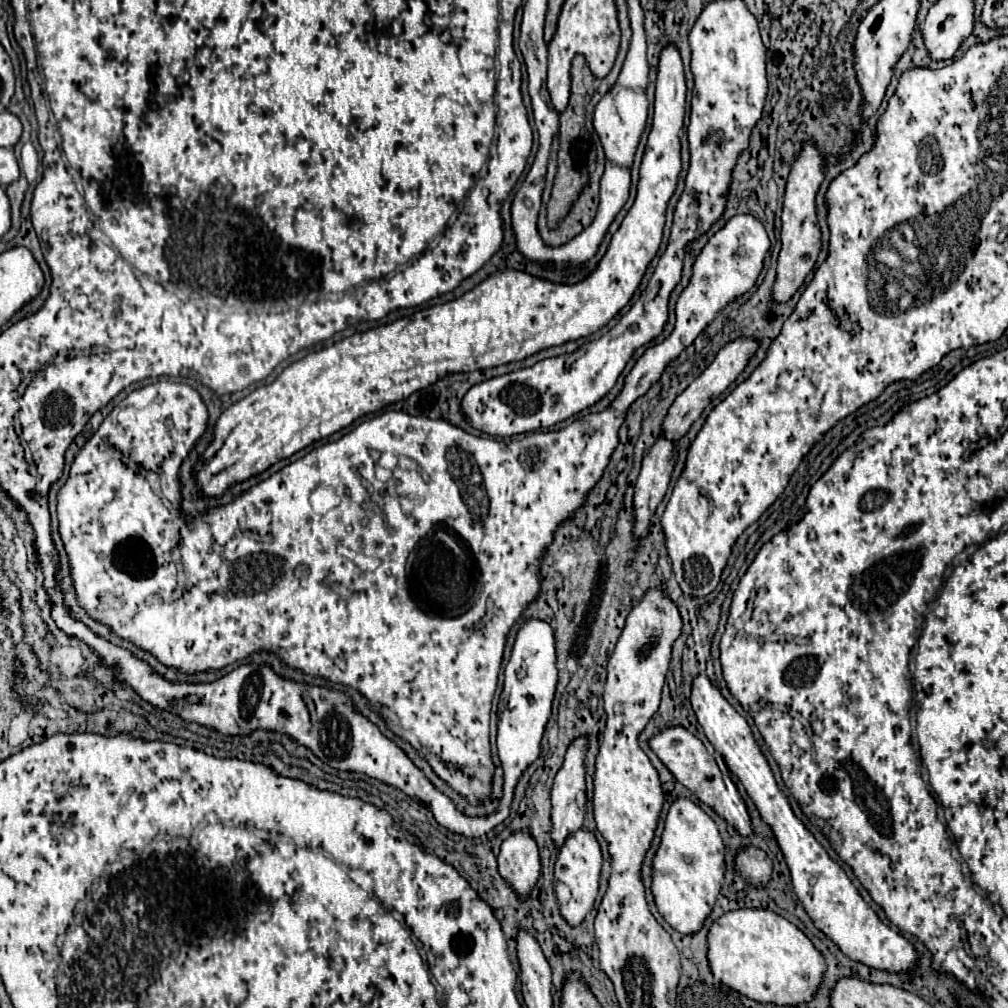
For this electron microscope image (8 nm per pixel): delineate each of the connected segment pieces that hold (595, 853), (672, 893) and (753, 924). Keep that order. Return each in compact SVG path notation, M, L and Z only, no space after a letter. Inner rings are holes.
M584 828L572 832L564 840L564 844L560 848L560 854L556 858L556 866L554 866L554 878L558 882L564 882L572 892L572 898L568 900L568 904L564 904L560 908L562 916L568 920L568 924L578 926L586 918L586 914L592 910L594 900L598 896L600 870L602 870L602 852L600 852L600 844L598 844L594 832L584 830Z
M674 800L666 816L662 842L652 860L652 896L658 912L680 934L698 932L714 908L722 880L724 842L716 822L692 800Z
M758 908L732 910L712 922L708 930L708 962L714 978L720 980L722 984L742 992L752 1000L772 1004L802 1004L810 1000L816 992L816 986L822 980L822 972L826 972L822 954L794 924L790 924L786 918L770 910Z

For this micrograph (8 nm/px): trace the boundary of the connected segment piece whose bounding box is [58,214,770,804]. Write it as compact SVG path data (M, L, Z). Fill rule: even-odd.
M738 214L738 216L732 216L708 242L706 246L700 250L700 254L694 258L694 264L692 264L692 278L688 282L688 286L680 292L678 296L678 302L676 302L676 324L674 324L674 330L672 334L662 340L660 344L654 344L650 346L634 364L634 368L630 370L630 374L624 378L624 388L620 392L620 396L616 396L616 400L602 412L596 412L596 414L588 414L580 420L574 420L570 426L558 430L558 432L536 432L536 434L528 434L520 440L514 440L514 450L502 450L502 442L495 437L487 436L470 436L466 434L464 430L448 424L446 420L432 420L432 418L426 418L426 416L410 416L406 412L384 412L382 416L374 416L366 422L362 422L358 428L354 428L348 436L342 436L340 440L336 442L328 442L320 448L314 448L310 454L302 456L300 460L284 466L282 470L278 470L276 474L272 474L270 478L262 480L260 484L252 486L248 492L242 492L232 504L226 504L226 506L214 506L214 508L208 508L204 510L200 516L204 520L212 520L210 524L216 524L214 530L210 530L210 524L206 524L204 520L196 520L192 524L186 524L182 520L178 520L176 516L170 514L170 508L162 502L162 498L170 500L172 504L180 504L180 478L178 478L178 472L180 472L180 466L182 462L186 460L188 452L196 446L196 442L200 440L200 436L206 432L206 424L208 424L208 408L204 404L204 400L200 398L200 394L190 386L190 384L182 384L182 382L156 382L156 384L150 384L150 386L144 386L136 392L132 392L126 400L122 400L112 412L110 416L100 424L100 428L94 432L94 436L86 442L86 446L78 452L72 468L70 468L70 478L66 480L64 488L60 490L58 494L58 520L60 520L60 536L64 540L64 546L66 546L66 552L70 556L70 568L72 568L72 578L74 578L74 586L76 586L76 592L78 592L78 600L80 604L86 608L86 612L108 624L118 636L122 638L128 638L132 640L136 646L152 652L162 664L166 666L176 666L180 668L182 672L186 674L192 674L192 672L200 672L200 670L218 670L218 668L224 668L236 660L242 660L246 658L250 652L254 650L272 650L272 652L278 652L282 656L282 660L294 668L302 668L304 672L308 674L318 674L318 676L324 676L328 678L330 682L336 682L336 684L346 684L346 686L352 686L352 688L358 688L360 692L370 692L370 694L364 694L369 701L370 708L376 710L382 715L383 720L386 720L386 726L402 736L404 740L408 740L418 752L422 758L426 758L430 762L430 766L434 768L434 772L446 780L456 792L460 792L462 796L466 796L472 804L478 804L480 800L488 798L490 796L490 782L492 778L482 778L482 776L474 776L476 772L486 772L486 776L492 776L494 774L494 764L492 764L492 758L490 758L490 704L492 704L492 696L494 696L494 690L496 690L496 682L498 682L498 674L500 672L500 662L502 662L502 648L506 644L506 634L510 632L512 624L520 618L522 610L526 608L526 604L530 604L538 592L540 592L540 584L538 584L538 572L540 572L540 558L544 554L544 548L554 540L554 532L558 528L558 524L562 524L564 520L568 520L572 516L572 512L584 504L586 500L586 494L596 486L596 482L600 480L604 468L608 466L608 460L614 452L614 448L618 446L618 428L622 426L624 422L624 416L626 416L626 410L628 406L642 394L648 392L648 388L660 378L662 370L666 368L666 364L670 360L674 360L676 356L680 356L682 350L686 350L694 338L716 318L716 314L726 306L730 304L732 300L736 300L738 296L742 296L746 290L750 290L762 270L762 262L764 262L764 256L770 248L770 240L768 240L768 234L762 226L760 220L756 220L752 214ZM370 448L376 452L376 456L370 454ZM114 450L120 450L122 454L128 454L132 458L138 458L138 462L148 468L148 470L160 470L160 494L158 496L150 482L140 476L130 464L124 464L118 456L114 456L112 452ZM400 456L410 456L414 458L426 476L420 476L420 473L411 470L403 470L398 466ZM366 466L379 466L395 470L392 472L394 476L394 482L388 484L394 488L395 493L392 497L392 502L388 500L388 494L390 494L390 488L384 488L380 490L374 498L370 498L370 494L366 496L368 490L360 488L362 480L366 480ZM318 484L324 484L324 486L334 486L336 494L342 498L344 494L348 494L352 500L356 502L368 502L368 504L374 504L374 508L378 512L382 512L382 520L390 526L390 536L386 542L382 544L367 544L365 541L371 540L370 535L363 536L354 534L354 529L362 528L360 525L346 525L340 520L340 508L332 510L332 512L326 512L326 514L316 514L314 510L310 510L310 494L312 490L318 486ZM404 496L412 500L421 498L422 504L416 504L414 512L412 512L412 518L406 518L406 514L402 512L399 497ZM338 544L345 545L356 552L362 552L365 554L374 554L376 558L380 558L380 566L374 570L374 572L362 572L356 564L352 564L350 560L346 560L344 556L340 556L337 552Z

